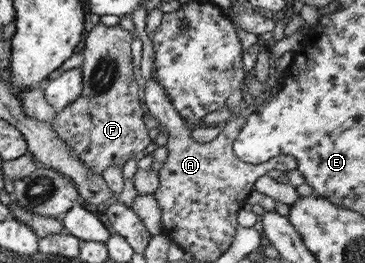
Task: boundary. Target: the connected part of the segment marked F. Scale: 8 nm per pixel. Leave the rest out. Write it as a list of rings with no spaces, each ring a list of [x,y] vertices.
[[[97,23],[84,32],[83,41],[78,48],[83,56],[80,65],[81,92],[77,99],[63,109],[56,110],[56,116],[49,123],[55,135],[64,141],[77,155],[80,162],[90,172],[101,175],[107,166],[119,166],[133,158],[150,142],[142,115],[146,113],[139,97],[137,85],[133,80],[131,49],[129,43],[135,38],[117,24],[105,27]]]

